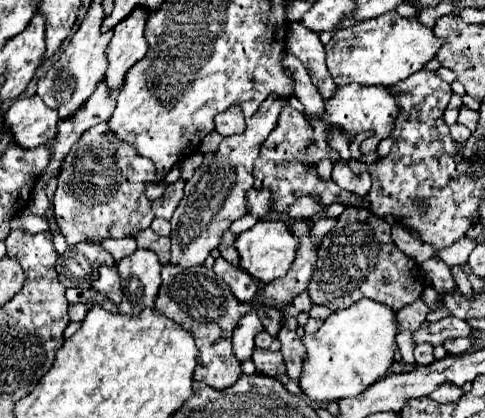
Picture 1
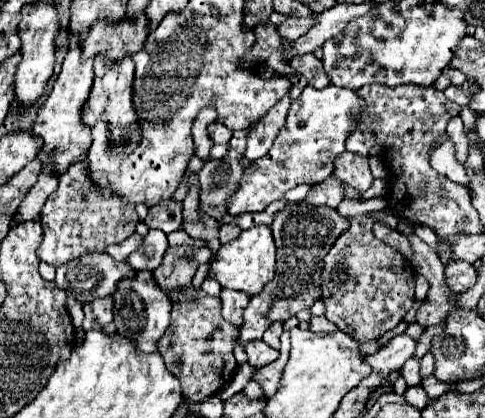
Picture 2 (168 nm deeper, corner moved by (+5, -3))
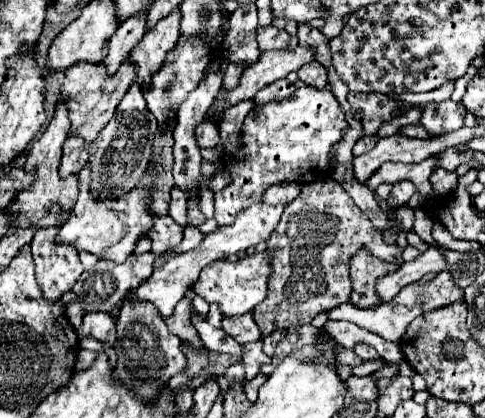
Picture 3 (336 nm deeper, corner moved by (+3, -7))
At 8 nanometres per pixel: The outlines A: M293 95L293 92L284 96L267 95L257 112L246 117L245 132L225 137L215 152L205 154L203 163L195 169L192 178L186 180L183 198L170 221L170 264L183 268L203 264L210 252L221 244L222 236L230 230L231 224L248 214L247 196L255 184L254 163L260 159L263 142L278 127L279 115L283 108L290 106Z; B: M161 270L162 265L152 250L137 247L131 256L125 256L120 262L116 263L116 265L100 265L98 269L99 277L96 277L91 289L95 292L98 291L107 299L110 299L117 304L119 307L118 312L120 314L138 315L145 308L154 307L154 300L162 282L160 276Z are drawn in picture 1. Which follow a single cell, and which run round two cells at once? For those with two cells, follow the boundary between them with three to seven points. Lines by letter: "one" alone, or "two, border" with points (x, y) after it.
A: one
B: two, border (116, 265), (121, 277), (121, 301), (117, 304)

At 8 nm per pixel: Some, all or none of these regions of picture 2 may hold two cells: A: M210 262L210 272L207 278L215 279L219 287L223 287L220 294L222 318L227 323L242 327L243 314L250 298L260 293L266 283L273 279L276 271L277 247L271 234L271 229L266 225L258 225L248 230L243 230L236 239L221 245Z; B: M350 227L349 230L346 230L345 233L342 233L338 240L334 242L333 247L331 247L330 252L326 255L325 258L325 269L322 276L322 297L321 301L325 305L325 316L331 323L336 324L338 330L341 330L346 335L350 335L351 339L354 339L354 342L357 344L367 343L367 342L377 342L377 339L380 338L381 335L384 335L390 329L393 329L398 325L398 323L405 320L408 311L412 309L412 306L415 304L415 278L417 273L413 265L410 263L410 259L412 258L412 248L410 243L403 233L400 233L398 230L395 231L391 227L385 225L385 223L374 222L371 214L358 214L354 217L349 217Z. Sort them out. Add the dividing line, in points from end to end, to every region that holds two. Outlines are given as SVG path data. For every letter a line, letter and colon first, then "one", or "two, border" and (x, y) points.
A: two, border (223, 290), (239, 290), (250, 297)
B: two, border (375, 222), (372, 226), (372, 233), (395, 248), (408, 260)

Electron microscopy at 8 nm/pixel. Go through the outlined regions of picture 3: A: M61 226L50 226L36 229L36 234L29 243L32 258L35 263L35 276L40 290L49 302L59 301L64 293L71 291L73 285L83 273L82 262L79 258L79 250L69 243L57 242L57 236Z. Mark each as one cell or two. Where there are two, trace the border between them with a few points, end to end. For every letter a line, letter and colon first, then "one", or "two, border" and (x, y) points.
A: one

